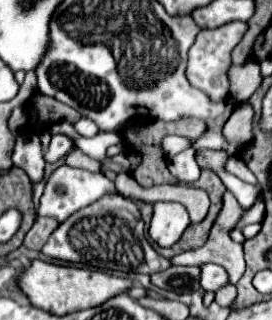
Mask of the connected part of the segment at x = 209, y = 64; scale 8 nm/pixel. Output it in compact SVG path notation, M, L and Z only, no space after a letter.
M227 22L215 30L201 30L195 38L195 44L189 50L189 62L185 76L189 84L203 94L207 94L213 102L221 102L229 98L229 68L231 68L231 48L243 38L247 32L247 22Z

